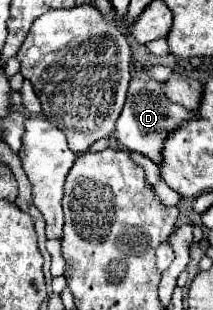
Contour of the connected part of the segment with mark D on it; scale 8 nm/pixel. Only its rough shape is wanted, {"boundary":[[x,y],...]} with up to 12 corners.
{"boundary":[[132,78],[114,134],[160,164],[164,136],[194,116]]}

